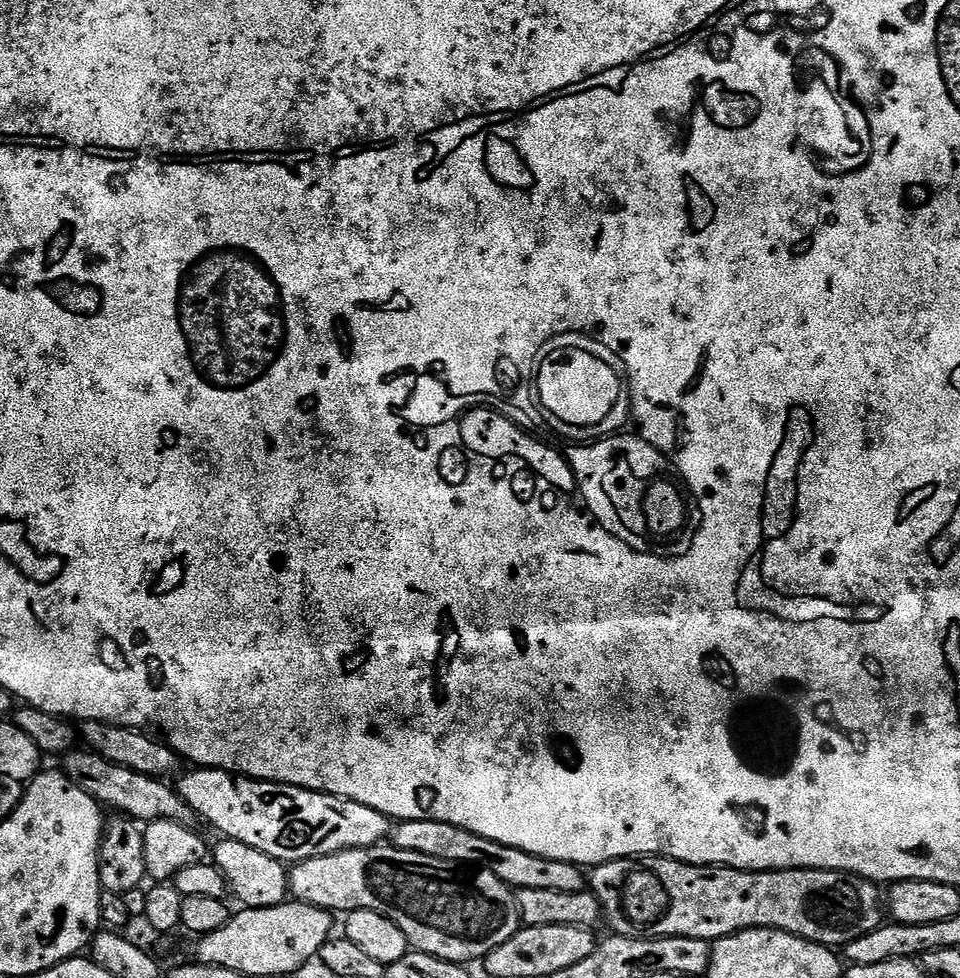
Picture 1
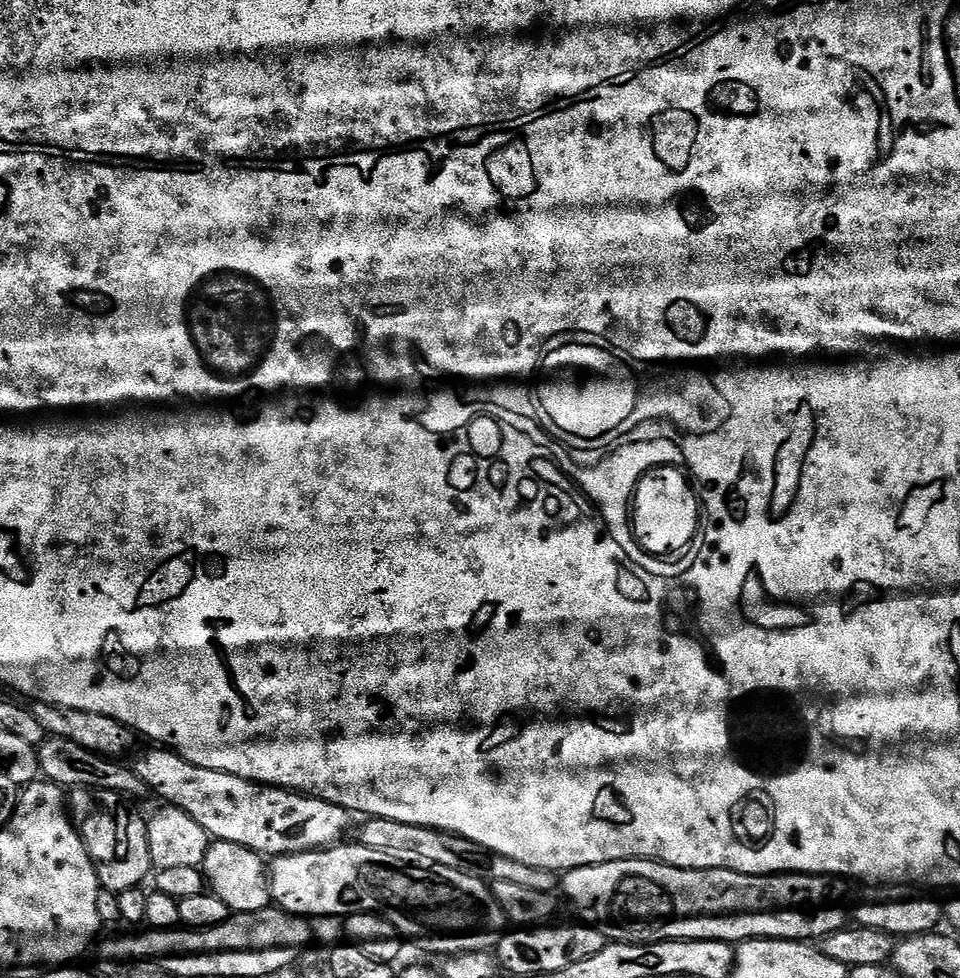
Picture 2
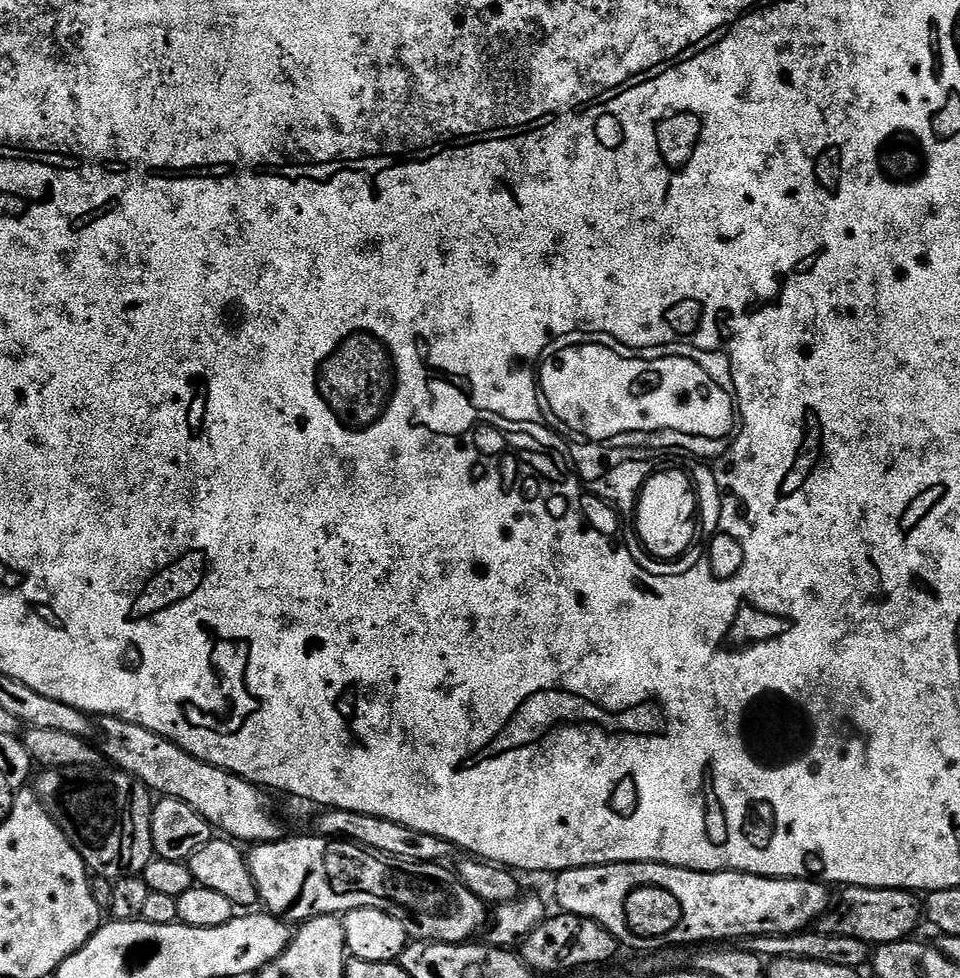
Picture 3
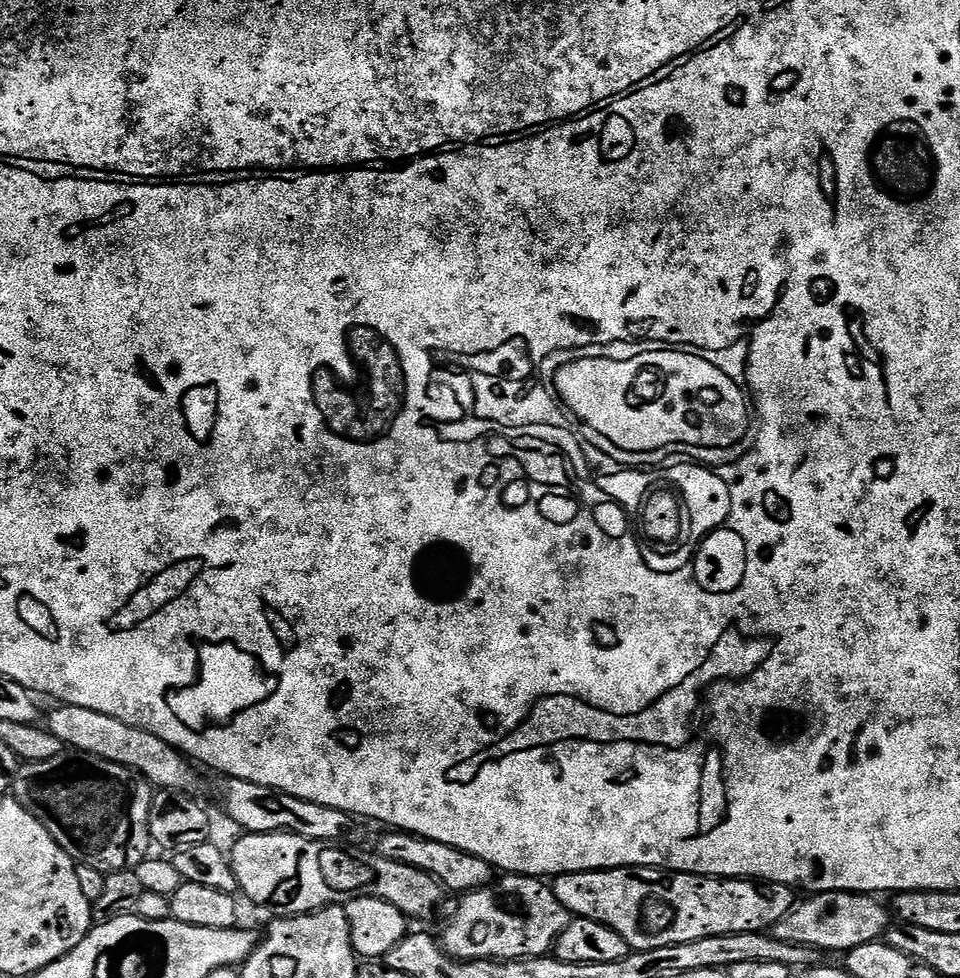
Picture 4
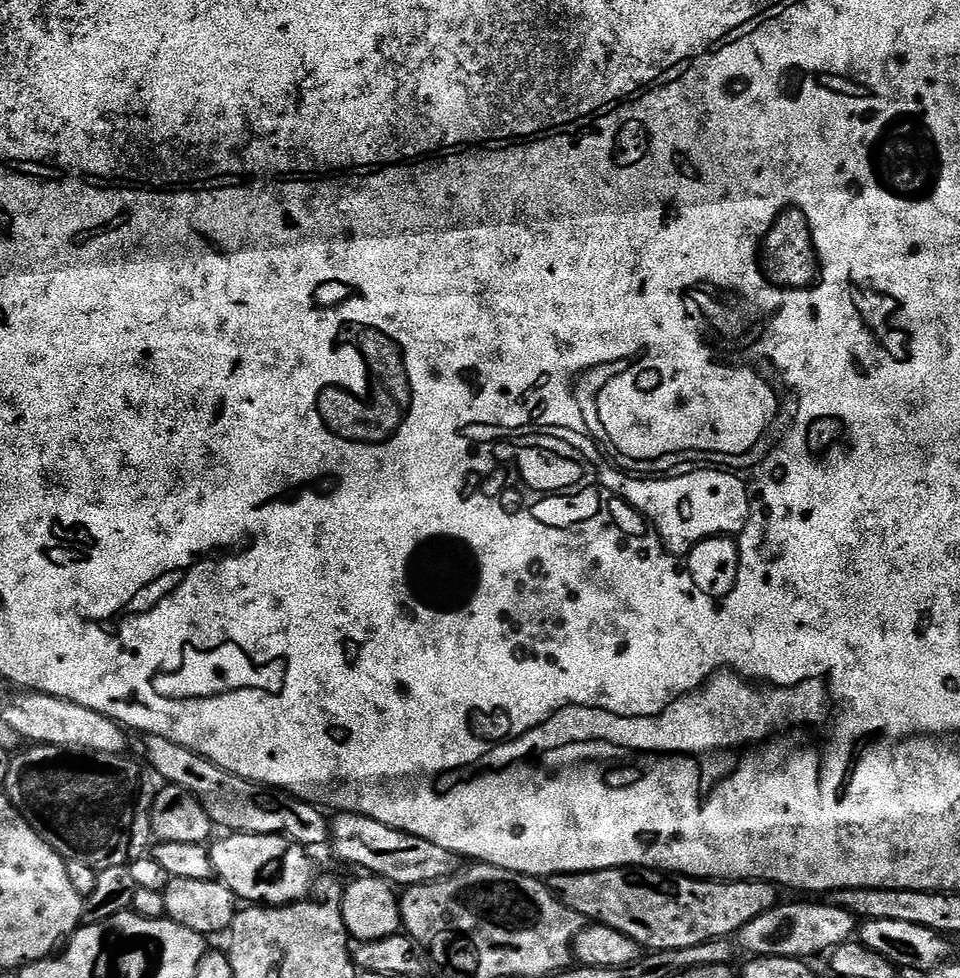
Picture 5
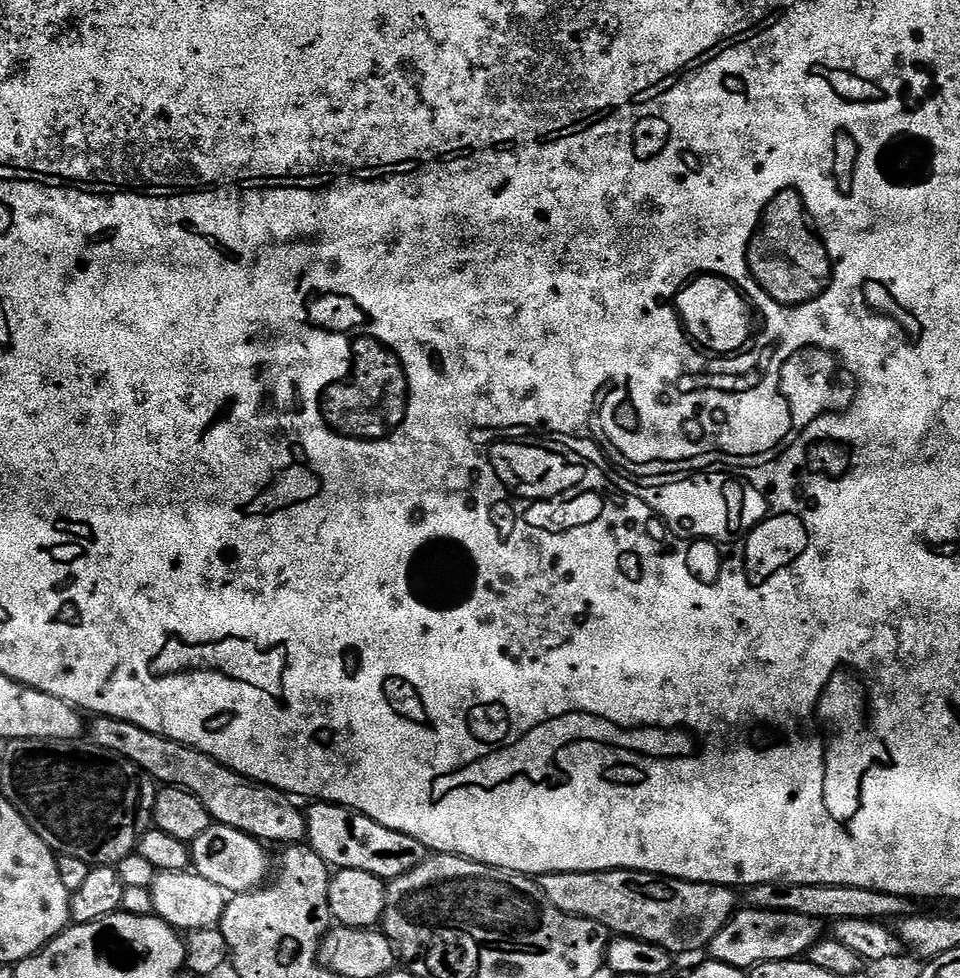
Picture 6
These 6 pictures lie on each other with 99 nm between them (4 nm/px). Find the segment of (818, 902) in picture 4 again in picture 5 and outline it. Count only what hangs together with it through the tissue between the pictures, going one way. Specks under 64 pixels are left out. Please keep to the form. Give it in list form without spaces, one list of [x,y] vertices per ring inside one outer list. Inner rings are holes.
[[[777,903],[776,907],[763,912],[754,918],[738,933],[738,944],[746,951],[752,952],[753,957],[762,956],[791,956],[793,958],[809,958],[819,952],[829,950],[853,939],[858,928],[857,917],[851,916],[837,904],[784,904]]]

